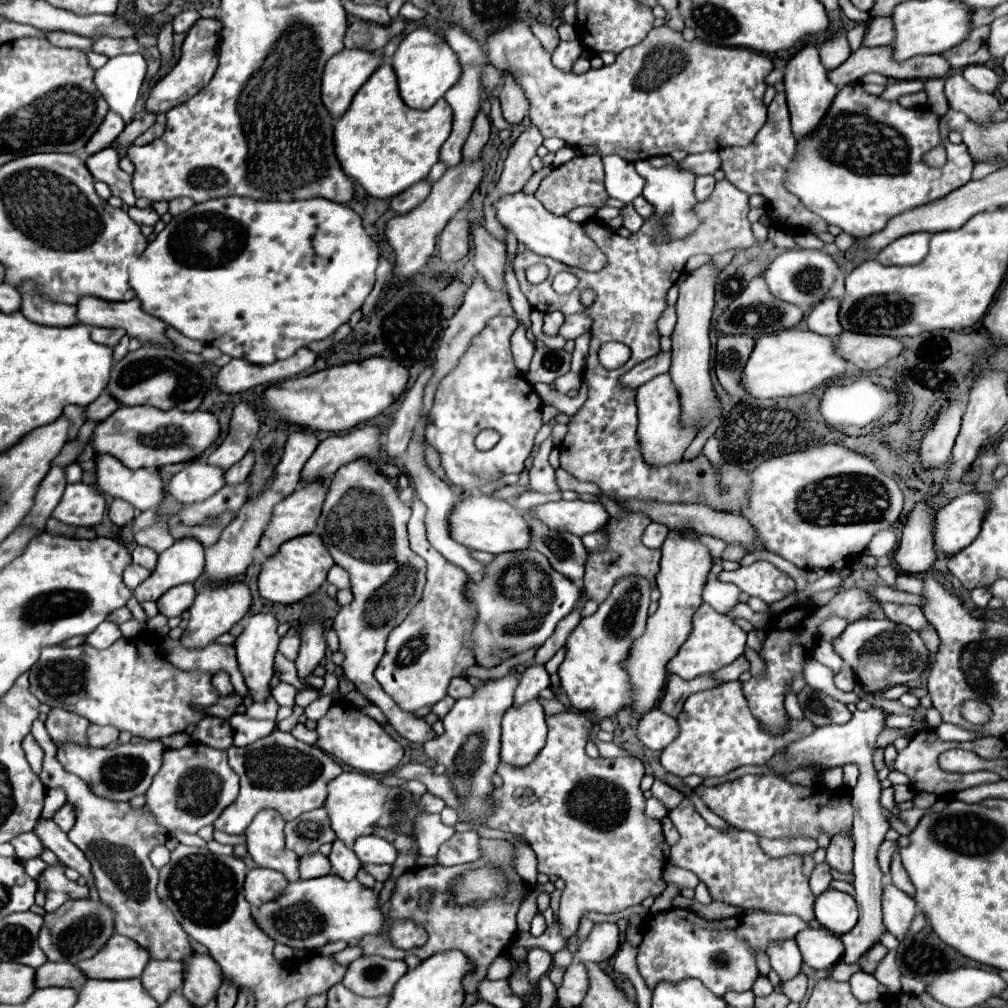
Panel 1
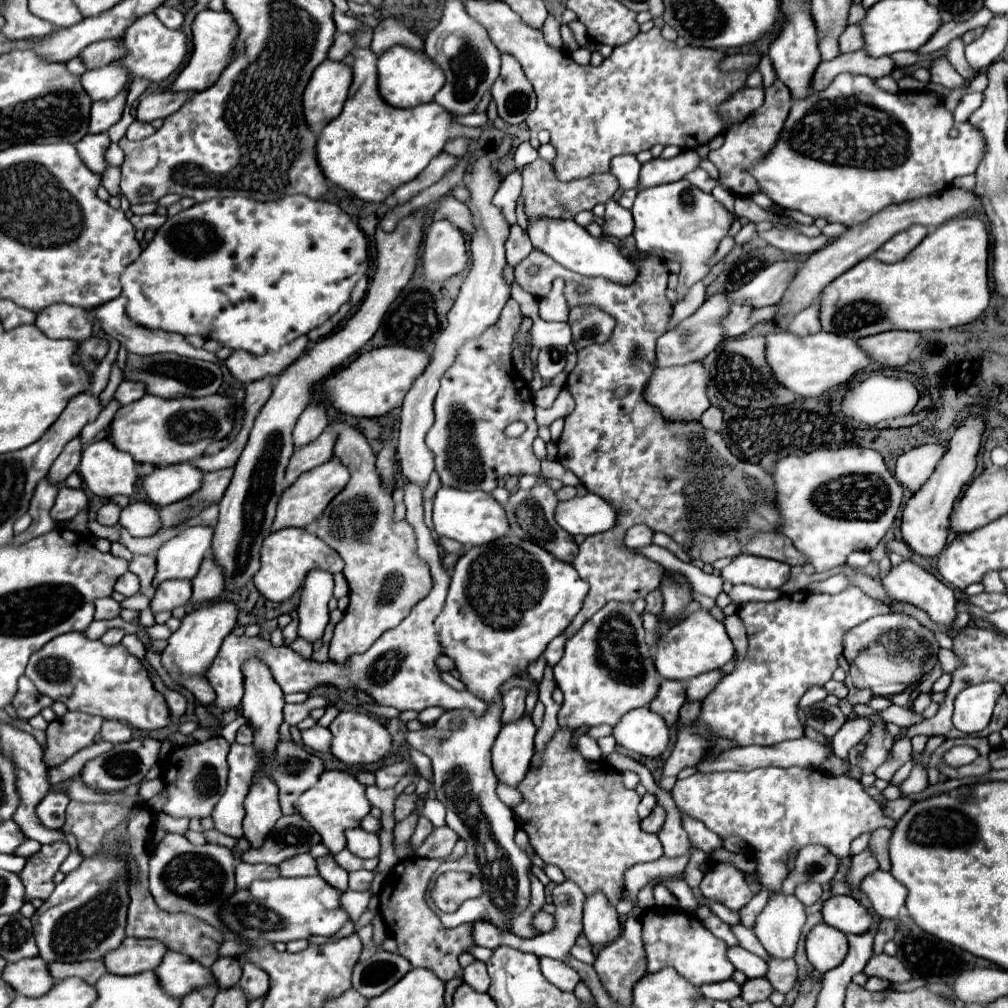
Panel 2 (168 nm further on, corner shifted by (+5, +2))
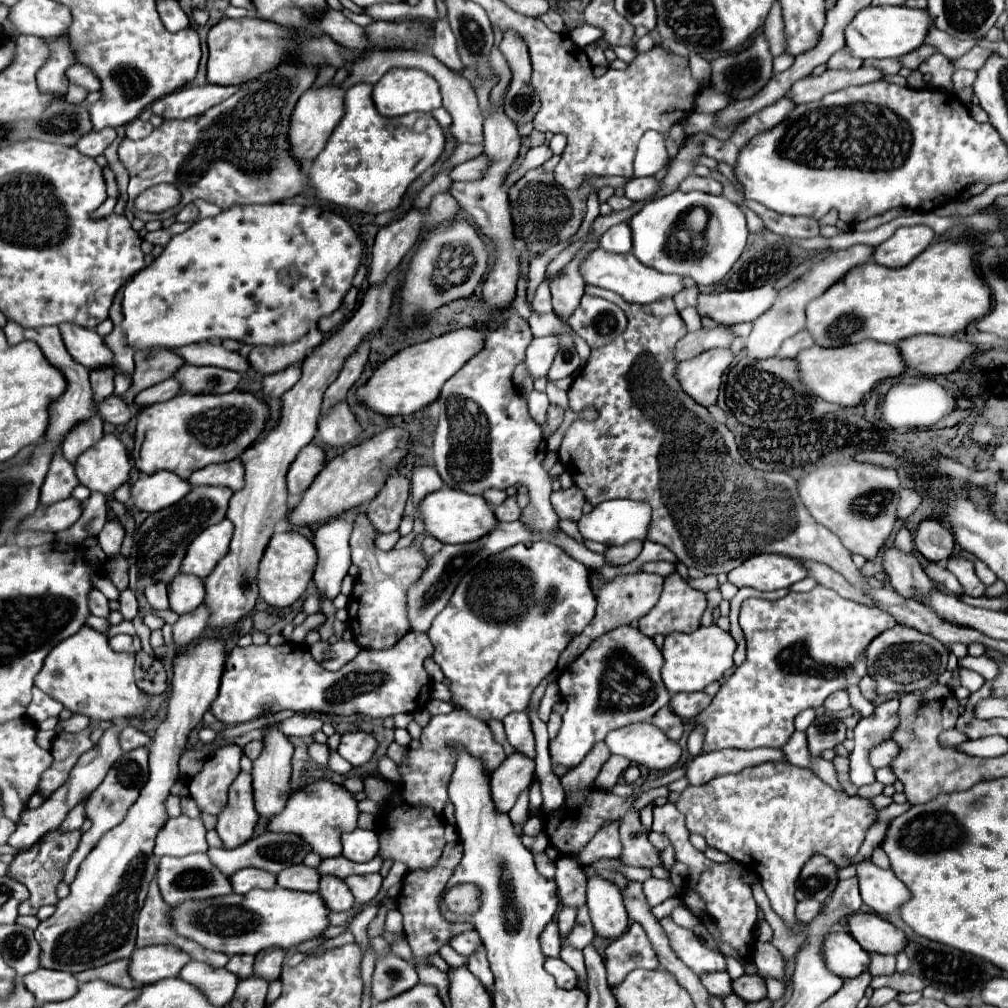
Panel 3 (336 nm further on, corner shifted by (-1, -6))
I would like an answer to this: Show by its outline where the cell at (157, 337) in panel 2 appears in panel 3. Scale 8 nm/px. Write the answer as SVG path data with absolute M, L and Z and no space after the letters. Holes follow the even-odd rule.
M194 343L194 345L170 349L170 351L178 353L190 365L212 365L212 367L238 371L238 373L244 373L250 367L246 357L242 357L238 353L232 353L232 351L226 351L222 345Z

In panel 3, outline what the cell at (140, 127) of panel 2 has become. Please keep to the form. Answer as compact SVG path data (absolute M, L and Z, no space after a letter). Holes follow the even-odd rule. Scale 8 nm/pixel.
M134 119L134 121L126 127L126 137L128 137L128 139L134 139L134 141L136 141L136 139L144 139L144 137L148 137L148 135L152 133L152 129L154 129L154 127L152 127L150 121L144 123L144 121L140 121L140 119Z

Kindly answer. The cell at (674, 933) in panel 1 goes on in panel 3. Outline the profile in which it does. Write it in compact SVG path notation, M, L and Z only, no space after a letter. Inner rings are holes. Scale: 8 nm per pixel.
M664 917L660 925L666 931L676 957L696 975L726 971L726 957L718 949L706 947L702 939L694 935L694 931L676 925L670 917Z

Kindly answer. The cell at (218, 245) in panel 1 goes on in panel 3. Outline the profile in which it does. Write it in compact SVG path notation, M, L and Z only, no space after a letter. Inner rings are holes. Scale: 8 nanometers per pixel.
M282 203L282 205L232 205L230 209L218 213L216 217L208 217L208 219L200 219L196 221L192 227L188 227L184 233L176 235L166 247L164 251L148 265L144 267L140 273L136 273L128 285L124 287L124 299L122 299L122 313L124 313L124 333L128 337L128 343L134 349L142 349L142 351L150 351L154 347L162 347L162 349L172 349L172 347L182 347L182 345L190 345L190 343L200 343L200 341L208 341L208 339L234 339L252 347L260 347L260 345L268 345L268 347L278 347L278 345L290 345L294 341L298 341L300 337L304 337L310 327L314 327L322 317L332 315L344 301L346 293L352 289L352 281L354 275L358 271L362 263L362 241L356 235L356 231L348 225L346 219L342 219L336 213L330 213L326 209L320 207L304 207L304 205L296 205L296 203Z

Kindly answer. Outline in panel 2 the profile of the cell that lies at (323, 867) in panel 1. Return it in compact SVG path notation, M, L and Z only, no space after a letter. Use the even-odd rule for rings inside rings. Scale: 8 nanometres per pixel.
M304 853L300 857L292 857L288 861L282 861L278 865L282 877L308 877L316 875L316 859L310 857L310 853Z

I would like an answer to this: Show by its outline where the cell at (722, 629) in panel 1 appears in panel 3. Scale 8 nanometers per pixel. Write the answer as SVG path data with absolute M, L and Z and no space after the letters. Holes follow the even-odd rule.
M718 625L700 627L694 633L672 633L666 637L662 655L662 681L670 693L682 691L702 691L712 681L718 681L728 669L734 667L732 655L736 651L736 643L728 631L722 631Z

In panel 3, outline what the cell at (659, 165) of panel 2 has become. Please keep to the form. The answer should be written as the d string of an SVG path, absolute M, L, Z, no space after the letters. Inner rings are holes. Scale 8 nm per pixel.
M642 177L642 179L630 179L624 191L626 191L626 197L632 201L646 201L660 191L660 185L662 183L654 177Z

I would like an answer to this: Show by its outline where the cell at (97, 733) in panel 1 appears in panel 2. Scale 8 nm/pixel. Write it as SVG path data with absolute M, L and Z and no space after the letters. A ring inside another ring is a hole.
M104 721L102 729L100 729L100 737L104 741L110 741L110 743L124 743L132 737L132 729L120 721Z

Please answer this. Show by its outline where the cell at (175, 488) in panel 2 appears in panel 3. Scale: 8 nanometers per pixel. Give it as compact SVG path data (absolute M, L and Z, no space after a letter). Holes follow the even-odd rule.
M158 471L132 483L132 505L138 511L156 513L178 503L186 493L190 493L190 489L190 481L170 471Z

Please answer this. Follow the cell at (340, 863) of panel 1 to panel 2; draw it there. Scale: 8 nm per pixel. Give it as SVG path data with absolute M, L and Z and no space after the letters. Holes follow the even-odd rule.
M328 853L320 859L316 859L316 869L318 869L318 875L328 883L332 885L334 889L338 891L346 891L348 889L348 873L336 865L334 857Z

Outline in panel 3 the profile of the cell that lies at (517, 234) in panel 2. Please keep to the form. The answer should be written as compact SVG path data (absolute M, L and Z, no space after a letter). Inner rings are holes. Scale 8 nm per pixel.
M540 337L540 339L532 339L528 351L526 351L526 367L532 375L532 379L544 377L558 353L558 337Z

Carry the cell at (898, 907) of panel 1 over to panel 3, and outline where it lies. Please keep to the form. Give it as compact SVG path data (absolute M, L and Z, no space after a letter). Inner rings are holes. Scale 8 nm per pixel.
M862 861L858 863L856 877L862 901L880 915L896 913L906 901L910 901L910 889L898 881L890 869L880 869L872 861Z

